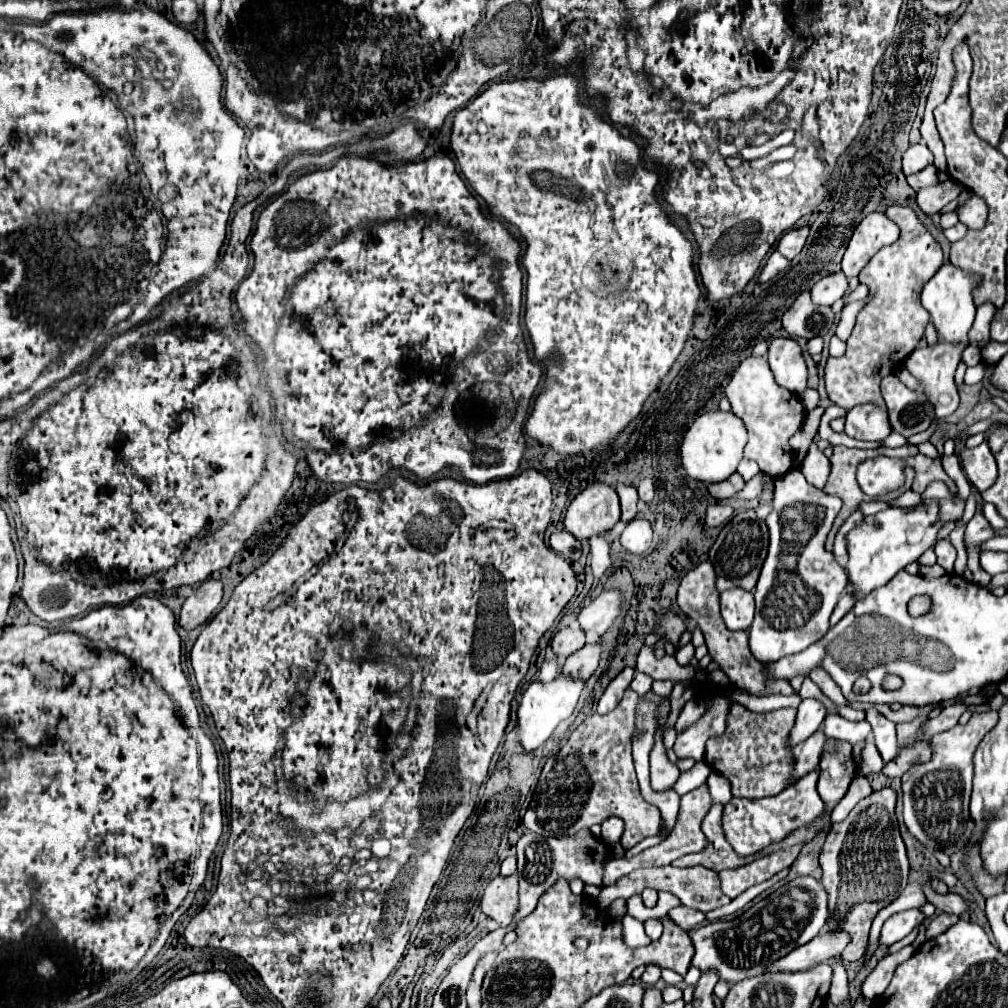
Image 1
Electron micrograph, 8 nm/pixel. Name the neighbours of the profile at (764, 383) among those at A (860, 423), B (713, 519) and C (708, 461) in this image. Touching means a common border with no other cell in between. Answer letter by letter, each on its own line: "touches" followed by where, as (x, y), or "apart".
A: apart
B: apart
C: touches (745, 430)

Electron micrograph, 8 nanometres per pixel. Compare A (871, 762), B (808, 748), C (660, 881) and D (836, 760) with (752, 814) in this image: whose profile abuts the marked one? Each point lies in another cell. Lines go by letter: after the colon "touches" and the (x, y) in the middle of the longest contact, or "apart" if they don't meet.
A: apart
B: touches (806, 773)
C: apart
D: touches (818, 792)

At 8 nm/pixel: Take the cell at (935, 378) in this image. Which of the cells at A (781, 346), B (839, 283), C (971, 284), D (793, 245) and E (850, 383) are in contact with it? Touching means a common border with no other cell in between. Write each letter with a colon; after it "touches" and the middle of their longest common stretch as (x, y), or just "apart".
A: apart
B: apart
C: touches (952, 342)
D: apart
E: touches (909, 354)

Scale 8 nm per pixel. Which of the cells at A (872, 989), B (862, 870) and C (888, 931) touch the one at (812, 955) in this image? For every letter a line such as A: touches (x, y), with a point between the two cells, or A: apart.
A: apart
B: touches (849, 937)
C: apart

